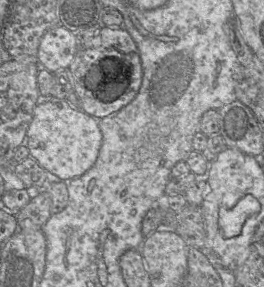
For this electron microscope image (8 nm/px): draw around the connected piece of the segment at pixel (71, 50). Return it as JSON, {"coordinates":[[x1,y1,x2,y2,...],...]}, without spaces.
{"coordinates":[[62,25,49,29,41,38,38,50,40,67,51,73,60,69,68,69,78,50,76,34]]}

